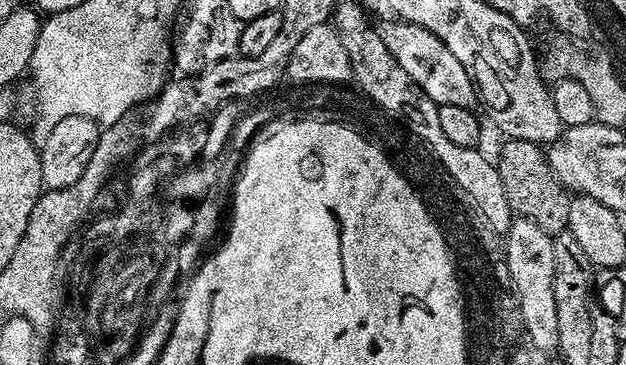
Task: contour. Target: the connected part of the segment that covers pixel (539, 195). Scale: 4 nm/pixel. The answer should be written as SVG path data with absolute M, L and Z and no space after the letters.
M507 139L505 143L496 155L496 163L500 182L504 182L504 194L508 194L511 213L536 222L536 226L549 236L555 237L567 231L572 196L556 178L547 153L532 142Z

